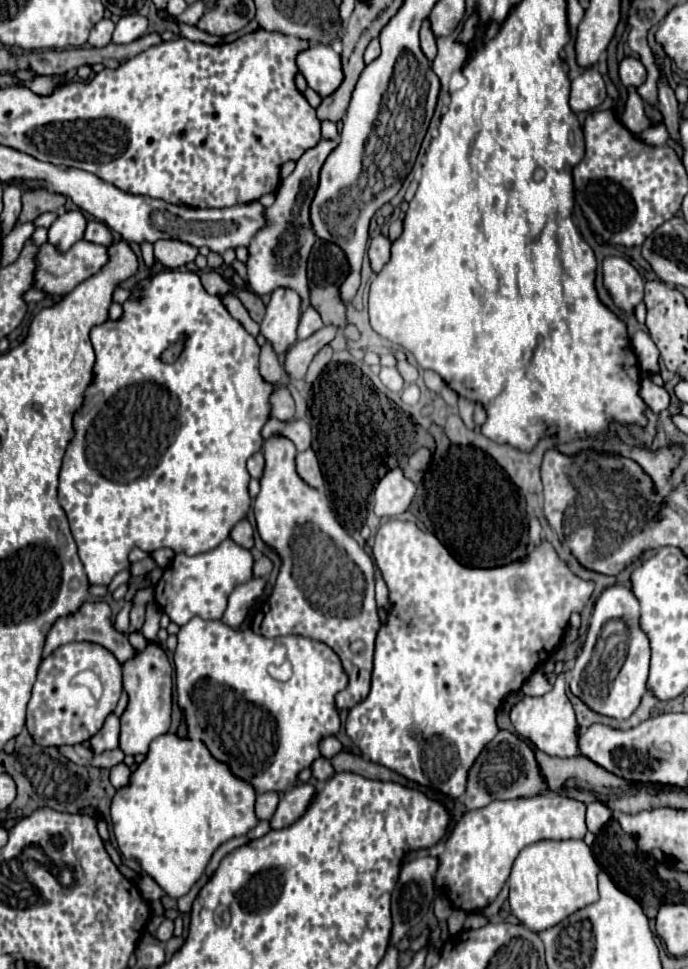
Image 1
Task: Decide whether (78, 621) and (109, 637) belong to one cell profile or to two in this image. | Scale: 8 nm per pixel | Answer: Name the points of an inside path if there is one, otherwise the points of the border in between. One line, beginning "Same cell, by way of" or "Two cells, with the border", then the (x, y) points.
Same cell, by way of (106, 638)

